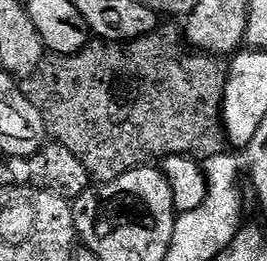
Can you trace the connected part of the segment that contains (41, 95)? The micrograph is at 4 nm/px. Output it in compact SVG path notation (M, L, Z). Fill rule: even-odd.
M163 23L141 39L95 39L81 52L68 57L48 56L38 71L26 78L25 92L43 112L48 134L58 144L69 147L69 151L85 163L92 178L106 183L115 181L131 169L158 162L169 155L206 159L228 148L227 130L222 119L228 66L219 61L222 60L218 56L188 48L180 26L178 29Z

